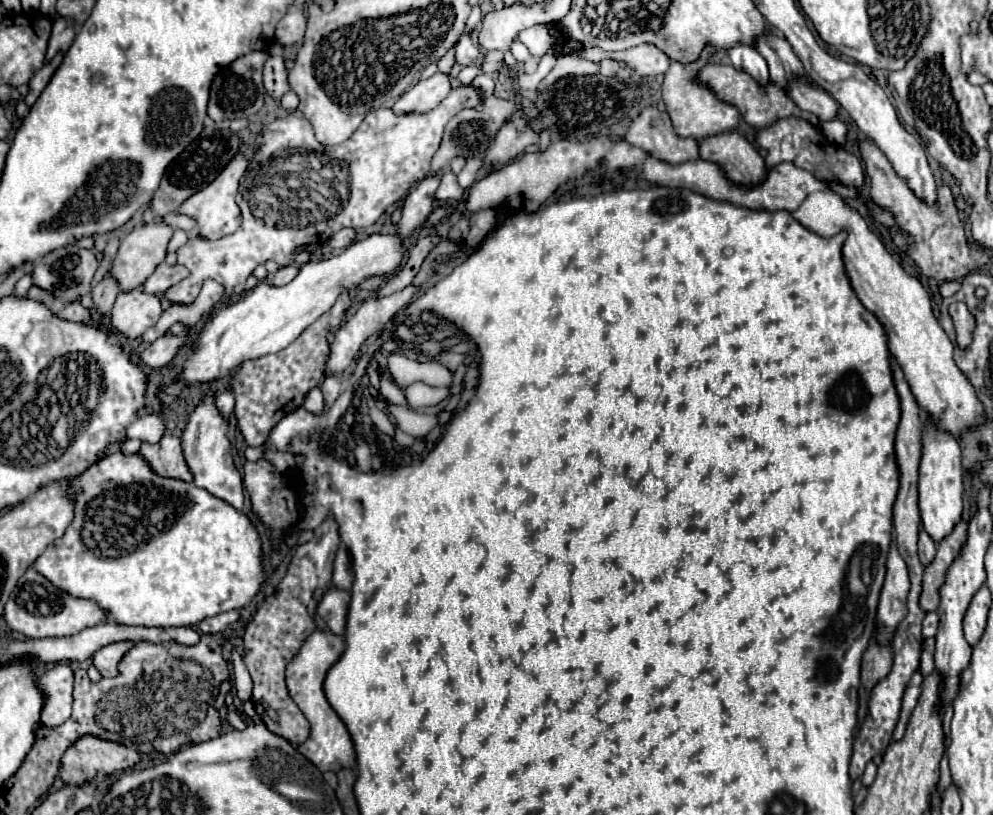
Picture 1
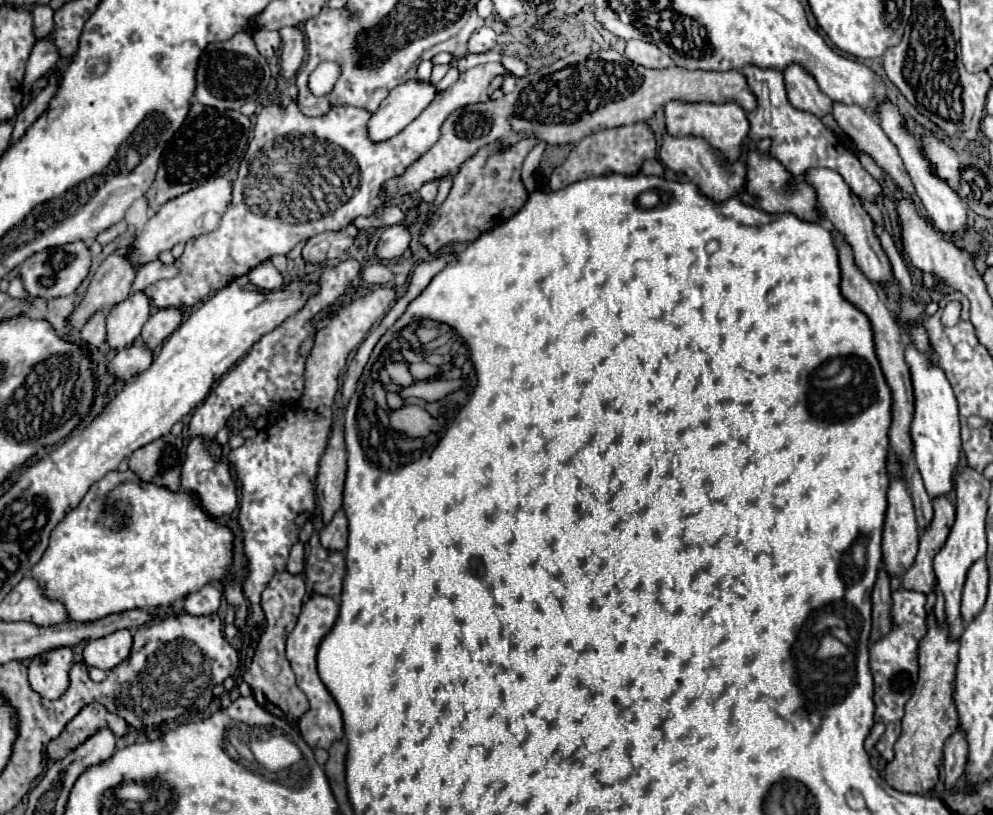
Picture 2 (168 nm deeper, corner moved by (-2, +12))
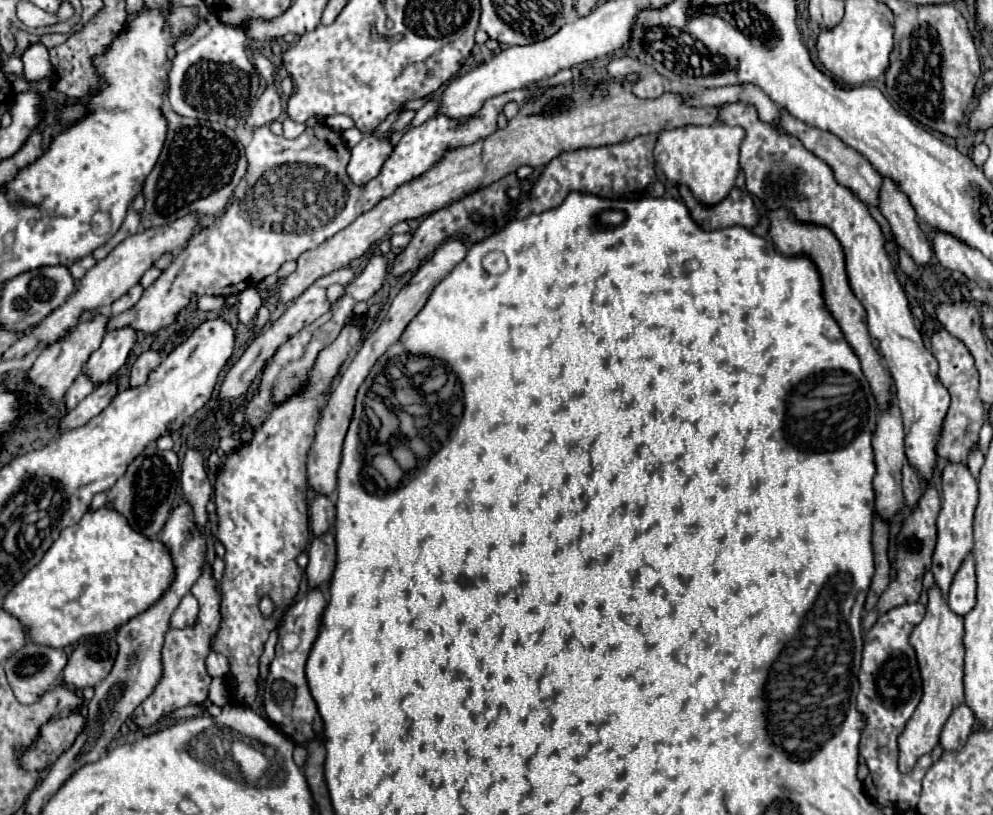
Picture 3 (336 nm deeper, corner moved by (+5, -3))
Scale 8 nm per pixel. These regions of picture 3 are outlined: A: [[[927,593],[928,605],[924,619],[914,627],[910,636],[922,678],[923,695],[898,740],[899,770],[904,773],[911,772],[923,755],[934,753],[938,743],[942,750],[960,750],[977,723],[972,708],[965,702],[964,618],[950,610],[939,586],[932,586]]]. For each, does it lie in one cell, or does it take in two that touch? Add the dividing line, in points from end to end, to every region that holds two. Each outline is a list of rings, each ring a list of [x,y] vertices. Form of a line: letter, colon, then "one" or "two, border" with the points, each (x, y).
A: two, border (964, 701), (949, 714), (943, 723), (938, 737), (939, 742)

